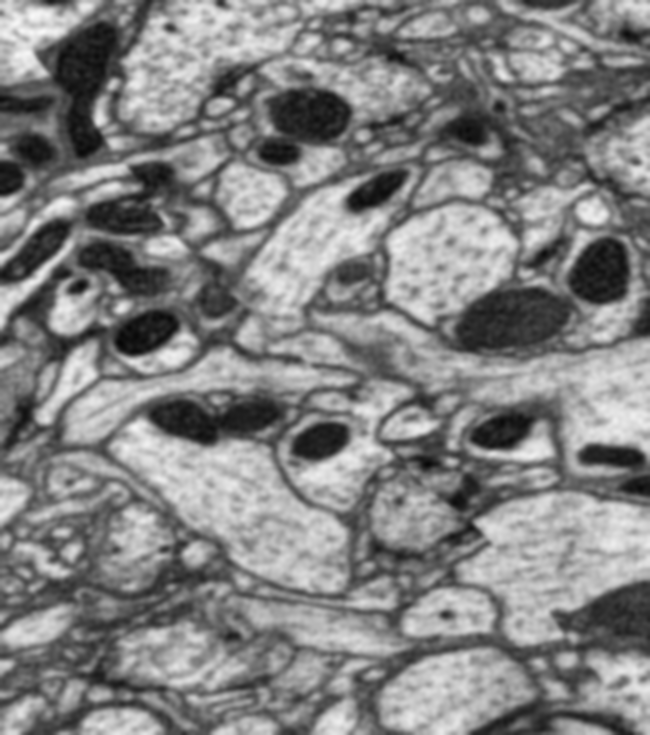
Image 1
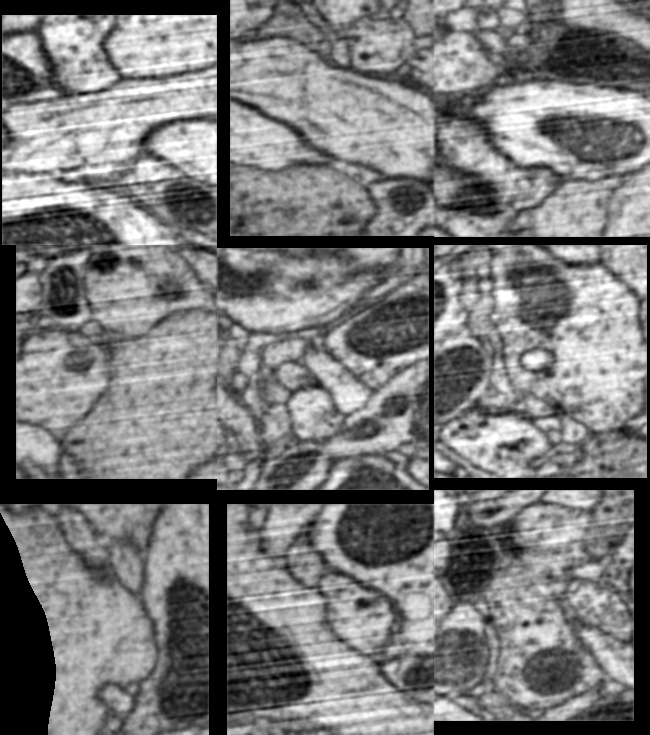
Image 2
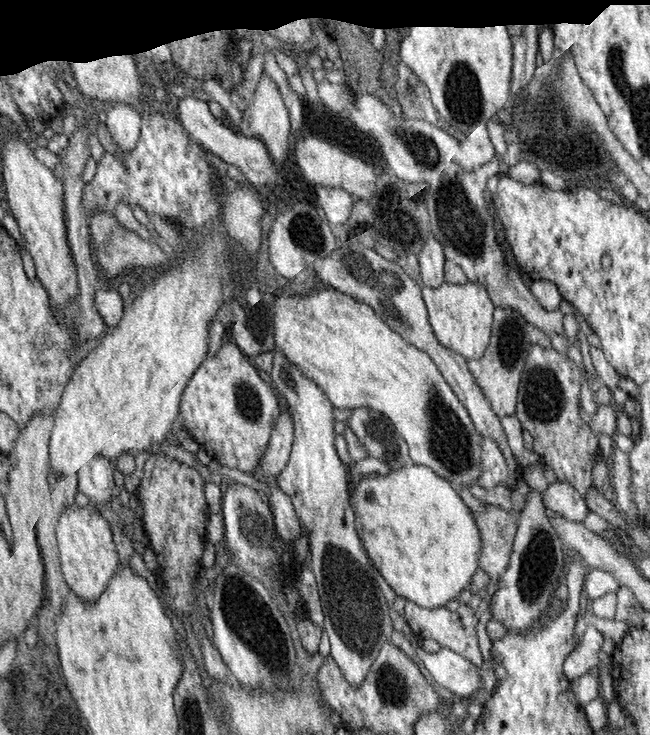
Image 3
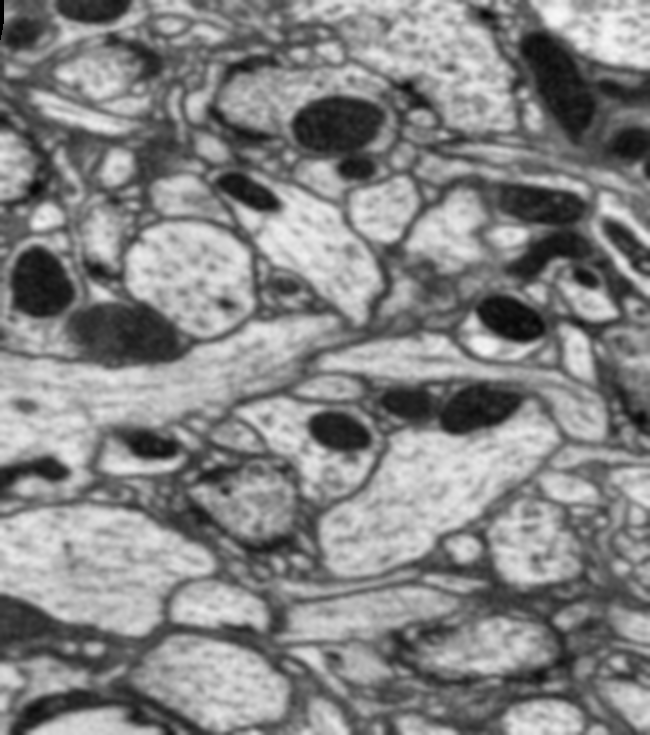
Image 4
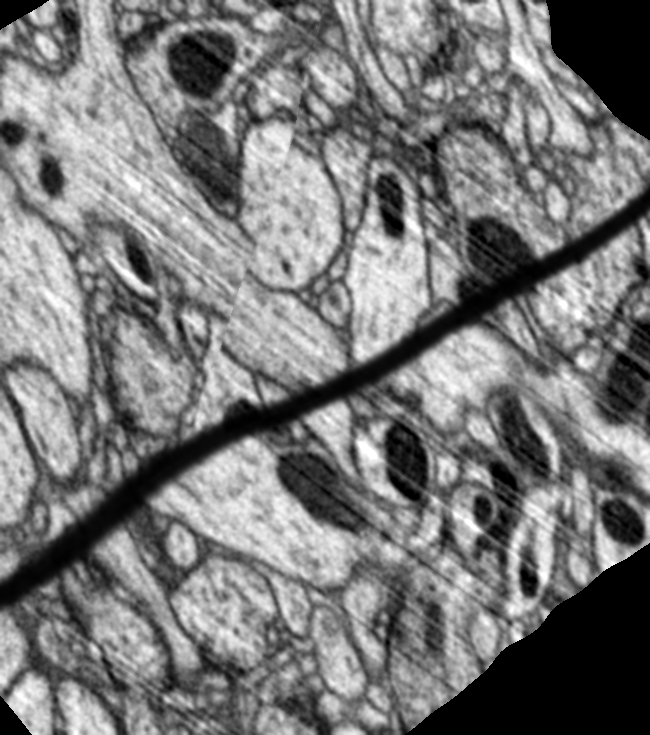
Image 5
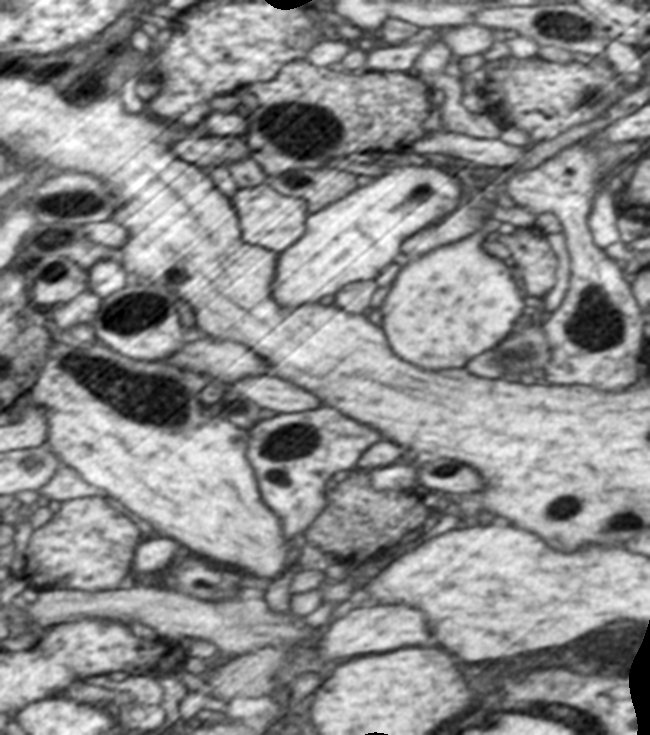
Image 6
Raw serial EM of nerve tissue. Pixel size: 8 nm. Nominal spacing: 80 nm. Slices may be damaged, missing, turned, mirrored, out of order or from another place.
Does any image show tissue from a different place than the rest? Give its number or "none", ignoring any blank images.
2

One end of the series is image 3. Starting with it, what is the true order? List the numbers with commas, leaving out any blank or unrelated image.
3, 1, 4, 5, 6

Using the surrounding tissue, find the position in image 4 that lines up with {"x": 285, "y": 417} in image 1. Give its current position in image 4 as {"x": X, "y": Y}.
{"x": 374, "y": 405}

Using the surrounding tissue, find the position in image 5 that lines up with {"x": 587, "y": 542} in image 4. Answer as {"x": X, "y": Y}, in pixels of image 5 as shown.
{"x": 260, "y": 649}

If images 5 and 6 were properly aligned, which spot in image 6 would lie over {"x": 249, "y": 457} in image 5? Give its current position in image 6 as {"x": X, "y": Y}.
{"x": 204, "y": 448}

